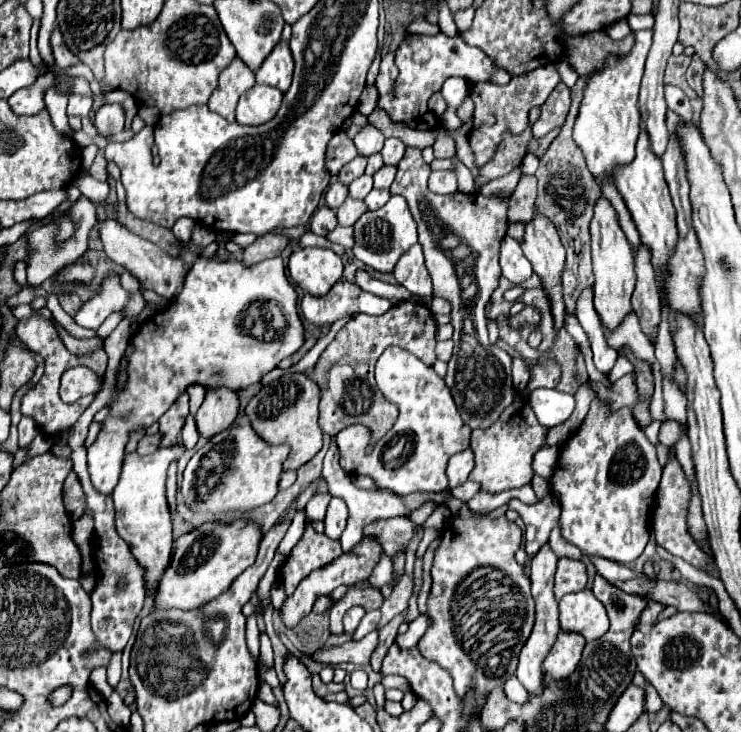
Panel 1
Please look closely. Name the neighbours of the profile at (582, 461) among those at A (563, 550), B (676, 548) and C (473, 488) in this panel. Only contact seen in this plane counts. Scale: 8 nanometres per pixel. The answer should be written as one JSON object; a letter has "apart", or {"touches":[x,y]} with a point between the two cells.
{"A":{"touches":[568,540]},"B":{"touches":[654,500]},"C":"apart"}

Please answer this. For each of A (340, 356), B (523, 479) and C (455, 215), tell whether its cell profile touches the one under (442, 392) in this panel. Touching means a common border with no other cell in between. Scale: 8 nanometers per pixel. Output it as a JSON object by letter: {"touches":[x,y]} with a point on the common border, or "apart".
{"A":{"touches":[383,393]},"B":{"touches":[470,437]},"C":{"touches":[456,405]}}

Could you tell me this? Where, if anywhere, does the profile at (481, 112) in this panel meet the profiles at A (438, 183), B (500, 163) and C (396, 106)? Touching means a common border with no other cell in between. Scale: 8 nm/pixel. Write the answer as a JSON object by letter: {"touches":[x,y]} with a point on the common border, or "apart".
{"A":"apart","B":{"touches":[510,135]},"C":{"touches":[492,82]}}

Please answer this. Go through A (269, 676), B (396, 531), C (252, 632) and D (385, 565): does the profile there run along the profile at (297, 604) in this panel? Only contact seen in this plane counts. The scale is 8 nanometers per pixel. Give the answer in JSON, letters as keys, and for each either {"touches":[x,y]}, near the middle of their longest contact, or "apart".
{"A":"apart","B":{"touches":[376,541]},"C":"apart","D":{"touches":[374,566]}}

